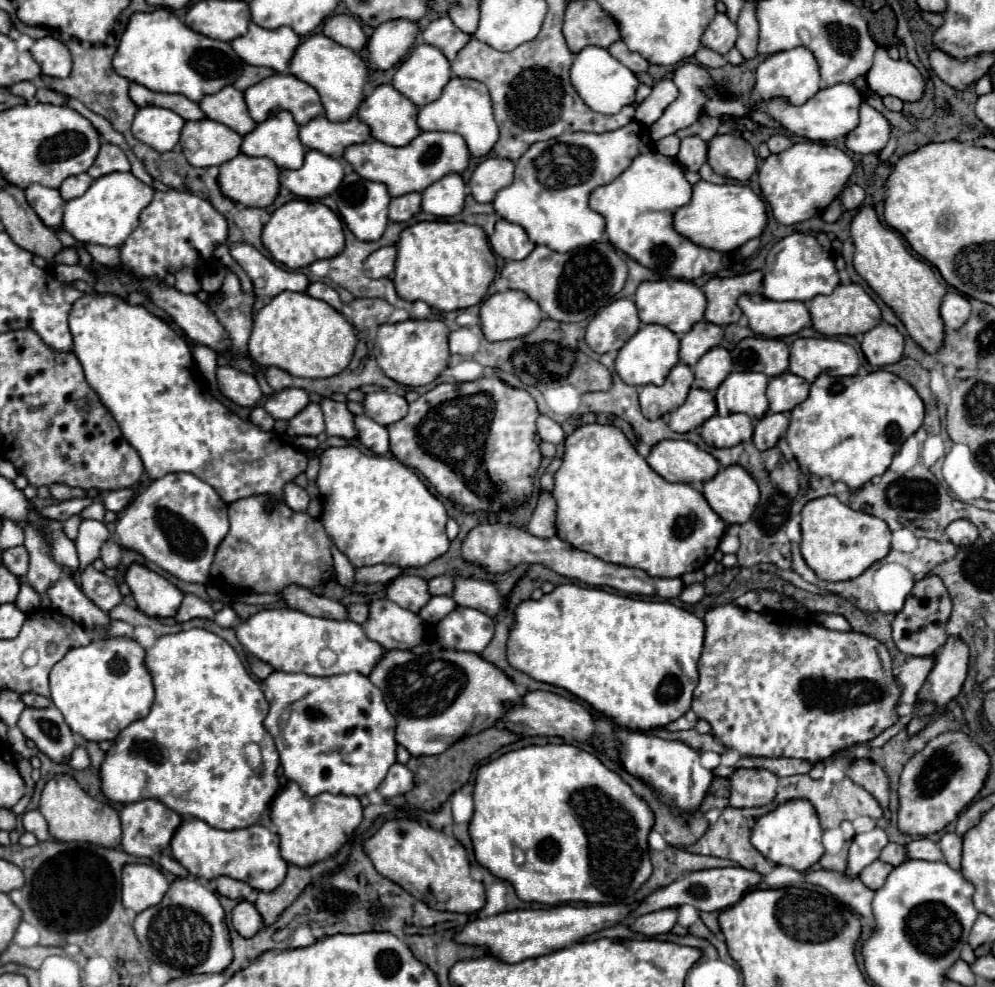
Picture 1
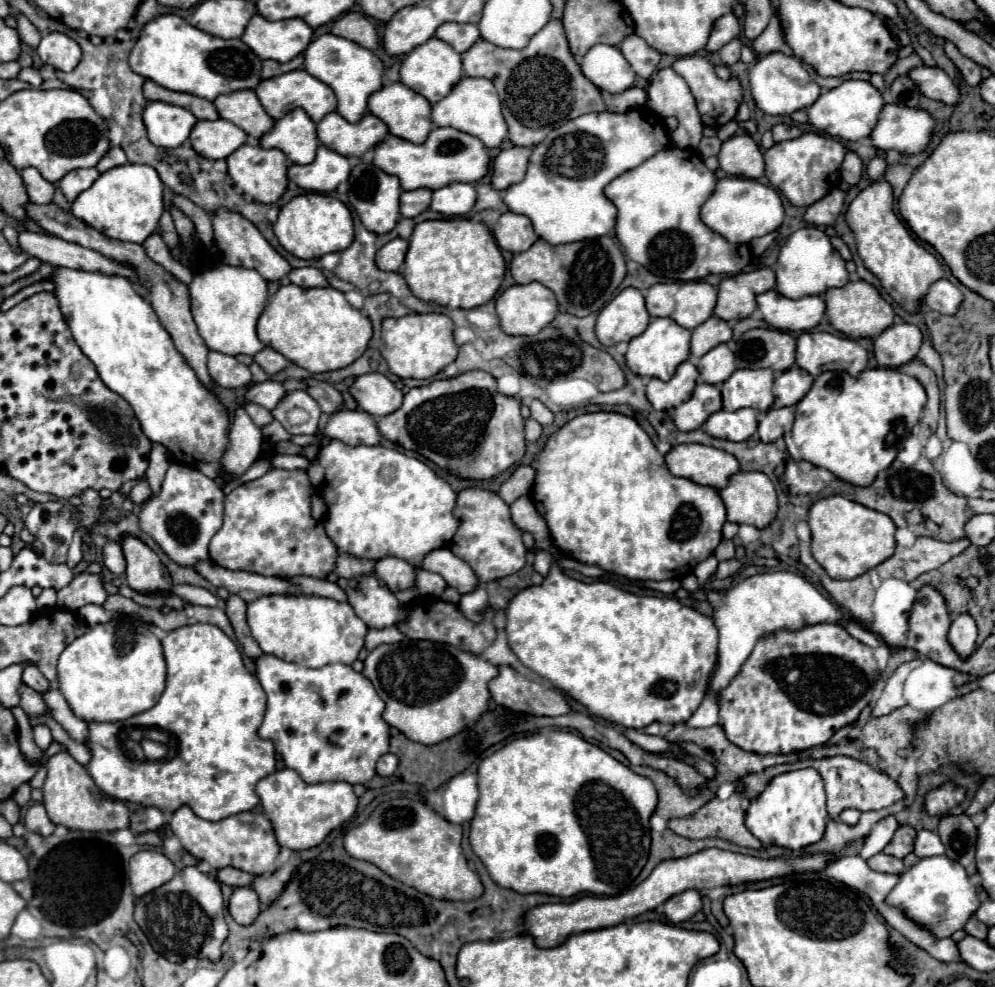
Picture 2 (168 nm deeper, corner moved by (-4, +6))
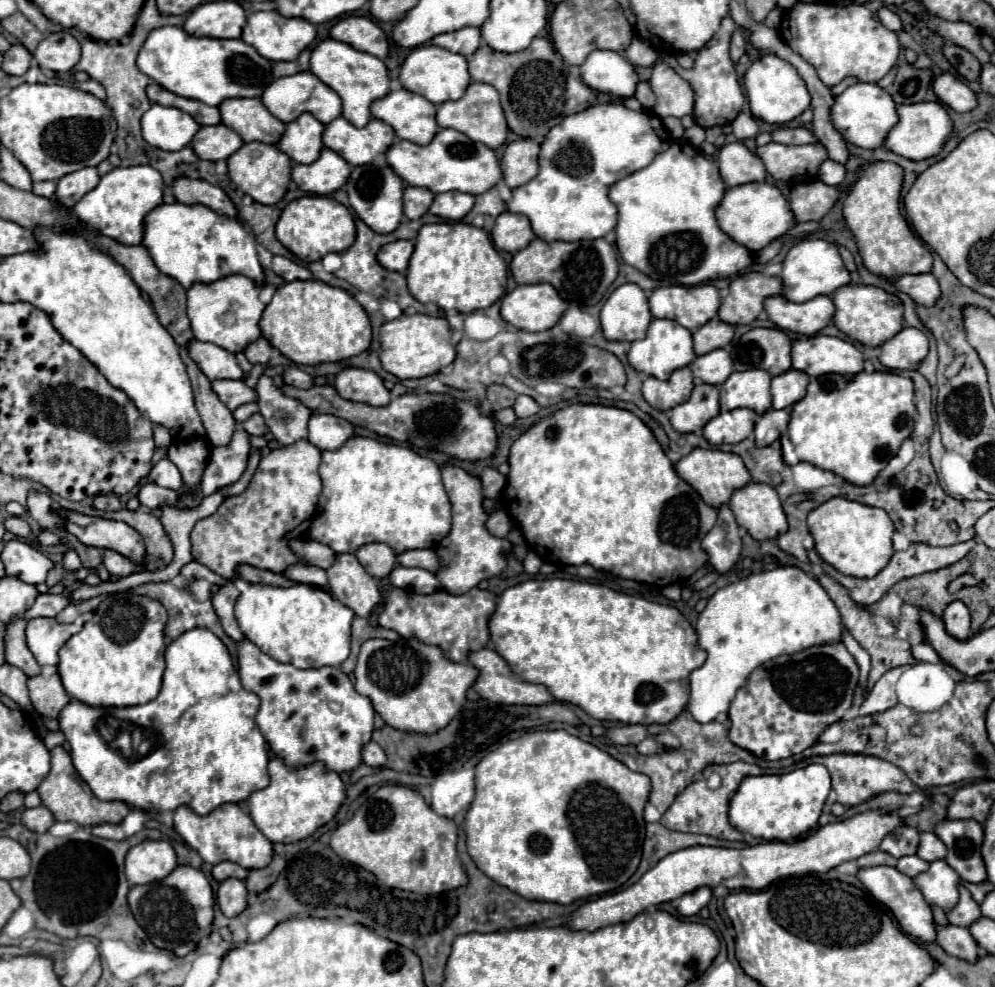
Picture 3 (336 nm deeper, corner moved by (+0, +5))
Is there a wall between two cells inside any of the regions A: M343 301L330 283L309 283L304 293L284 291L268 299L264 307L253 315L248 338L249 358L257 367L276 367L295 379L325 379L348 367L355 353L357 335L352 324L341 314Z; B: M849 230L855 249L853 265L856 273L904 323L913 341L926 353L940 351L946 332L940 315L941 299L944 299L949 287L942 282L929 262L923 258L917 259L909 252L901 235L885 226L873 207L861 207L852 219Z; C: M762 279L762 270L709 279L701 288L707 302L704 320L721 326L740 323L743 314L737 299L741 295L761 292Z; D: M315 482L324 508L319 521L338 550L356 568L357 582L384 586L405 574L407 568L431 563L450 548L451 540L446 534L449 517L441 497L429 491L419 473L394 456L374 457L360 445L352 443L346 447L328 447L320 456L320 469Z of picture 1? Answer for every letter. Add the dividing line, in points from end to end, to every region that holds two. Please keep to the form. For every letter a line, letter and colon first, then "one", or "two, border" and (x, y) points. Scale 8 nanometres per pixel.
A: two, border (304, 292), (313, 298), (327, 302), (340, 313)
B: one
C: one
D: two, border (356, 568), (379, 562), (388, 562), (402, 566), (405, 569)

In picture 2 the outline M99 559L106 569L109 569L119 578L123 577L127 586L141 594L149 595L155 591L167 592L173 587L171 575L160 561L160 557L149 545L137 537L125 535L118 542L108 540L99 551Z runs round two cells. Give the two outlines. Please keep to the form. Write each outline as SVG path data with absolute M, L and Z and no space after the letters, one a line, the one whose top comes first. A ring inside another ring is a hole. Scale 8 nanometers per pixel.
M125 535L121 537L117 543L120 543L120 548L123 551L127 564L123 577L123 581L127 586L145 595L149 595L149 593L155 591L167 592L173 587L171 575L169 575L162 561L160 561L160 557L158 557L157 553L155 553L149 545L146 545L144 541L141 541L141 539L137 537Z
M108 540L106 545L103 545L99 551L99 559L111 573L114 573L119 578L124 577L127 564L120 543Z

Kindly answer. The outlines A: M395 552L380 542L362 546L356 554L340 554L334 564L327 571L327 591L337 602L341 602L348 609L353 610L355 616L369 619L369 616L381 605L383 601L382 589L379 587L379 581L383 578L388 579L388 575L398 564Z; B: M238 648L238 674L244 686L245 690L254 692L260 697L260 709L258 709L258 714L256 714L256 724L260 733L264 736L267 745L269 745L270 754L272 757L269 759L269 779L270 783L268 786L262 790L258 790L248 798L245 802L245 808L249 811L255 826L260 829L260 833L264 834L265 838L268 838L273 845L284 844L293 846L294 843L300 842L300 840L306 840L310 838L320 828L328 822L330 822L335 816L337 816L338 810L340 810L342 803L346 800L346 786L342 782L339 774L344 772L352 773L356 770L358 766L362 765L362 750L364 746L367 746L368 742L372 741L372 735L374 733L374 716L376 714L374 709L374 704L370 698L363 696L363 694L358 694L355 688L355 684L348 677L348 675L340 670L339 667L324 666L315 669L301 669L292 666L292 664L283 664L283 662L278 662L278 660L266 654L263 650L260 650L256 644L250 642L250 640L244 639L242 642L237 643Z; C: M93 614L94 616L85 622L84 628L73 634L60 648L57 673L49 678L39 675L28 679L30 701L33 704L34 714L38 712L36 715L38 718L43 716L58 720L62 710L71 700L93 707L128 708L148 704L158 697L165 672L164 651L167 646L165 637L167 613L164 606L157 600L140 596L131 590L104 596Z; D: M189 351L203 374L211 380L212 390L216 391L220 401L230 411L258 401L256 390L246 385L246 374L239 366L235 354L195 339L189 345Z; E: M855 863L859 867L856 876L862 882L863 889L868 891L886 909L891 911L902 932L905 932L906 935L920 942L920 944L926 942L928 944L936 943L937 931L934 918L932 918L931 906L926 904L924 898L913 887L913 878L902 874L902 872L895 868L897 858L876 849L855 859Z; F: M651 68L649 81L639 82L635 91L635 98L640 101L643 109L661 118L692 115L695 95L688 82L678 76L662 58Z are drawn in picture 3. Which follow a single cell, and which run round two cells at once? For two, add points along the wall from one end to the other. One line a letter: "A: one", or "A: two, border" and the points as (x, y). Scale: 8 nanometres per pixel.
A: two, border (355, 554), (359, 564), (378, 581)
B: two, border (272, 756), (278, 757), (288, 768), (317, 761), (328, 771), (335, 771), (338, 774)
C: two, border (57, 673), (63, 690), (72, 699)
D: two, border (243, 379), (219, 379), (211, 382)
E: two, border (894, 867), (876, 865), (859, 868)
F: two, border (649, 81), (649, 88), (654, 98), (652, 110)

